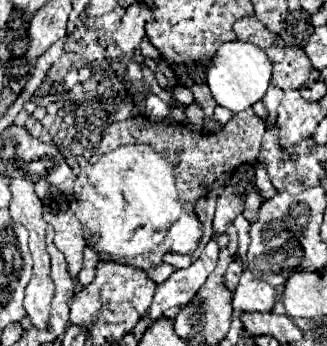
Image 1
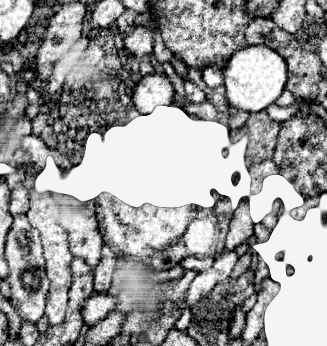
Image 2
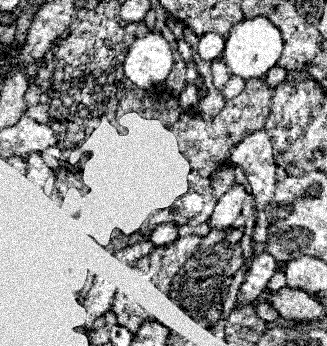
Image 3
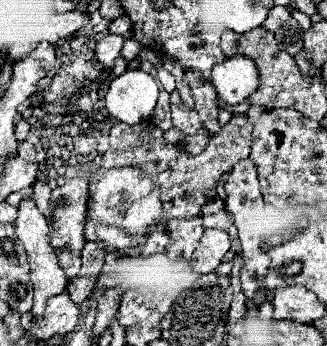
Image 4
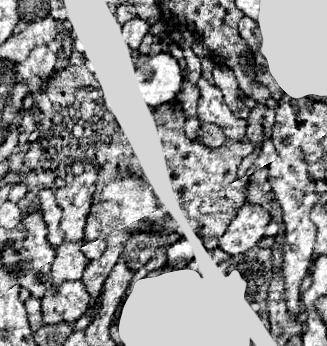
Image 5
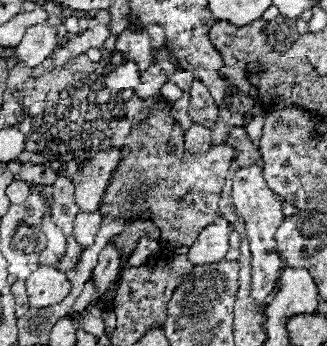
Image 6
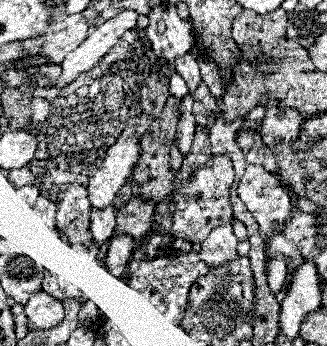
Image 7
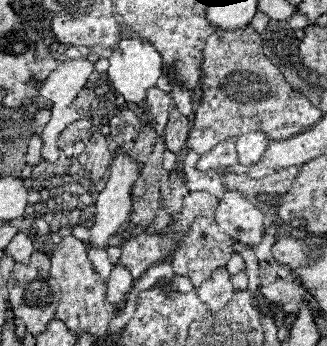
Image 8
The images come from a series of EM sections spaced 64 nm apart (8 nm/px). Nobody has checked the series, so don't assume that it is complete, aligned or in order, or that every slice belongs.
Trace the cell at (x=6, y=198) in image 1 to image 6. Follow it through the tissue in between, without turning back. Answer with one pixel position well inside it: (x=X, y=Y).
(x=19, y=191)

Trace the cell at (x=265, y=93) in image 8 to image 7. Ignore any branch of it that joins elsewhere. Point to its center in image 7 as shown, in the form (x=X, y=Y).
(x=277, y=72)

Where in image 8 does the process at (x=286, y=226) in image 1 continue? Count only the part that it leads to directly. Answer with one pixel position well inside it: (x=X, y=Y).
(x=312, y=259)

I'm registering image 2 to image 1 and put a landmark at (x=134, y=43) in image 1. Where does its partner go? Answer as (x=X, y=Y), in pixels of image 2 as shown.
(x=149, y=46)

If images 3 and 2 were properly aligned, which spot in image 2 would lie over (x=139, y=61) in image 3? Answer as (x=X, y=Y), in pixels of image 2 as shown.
(x=142, y=94)

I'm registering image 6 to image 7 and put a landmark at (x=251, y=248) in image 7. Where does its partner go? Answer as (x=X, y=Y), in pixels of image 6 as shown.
(x=241, y=253)

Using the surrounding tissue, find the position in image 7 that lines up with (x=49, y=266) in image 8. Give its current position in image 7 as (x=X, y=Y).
(x=53, y=220)

